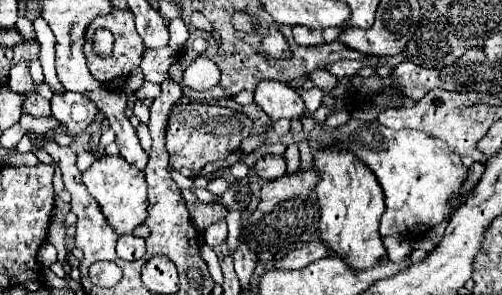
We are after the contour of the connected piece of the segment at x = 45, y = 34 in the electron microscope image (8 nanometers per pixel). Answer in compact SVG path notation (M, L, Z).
M42 19L34 21L34 29L40 43L40 63L44 69L44 77L54 89L54 93L64 93L62 85L58 85L58 79L54 75L54 33L46 27L46 23L42 23Z

